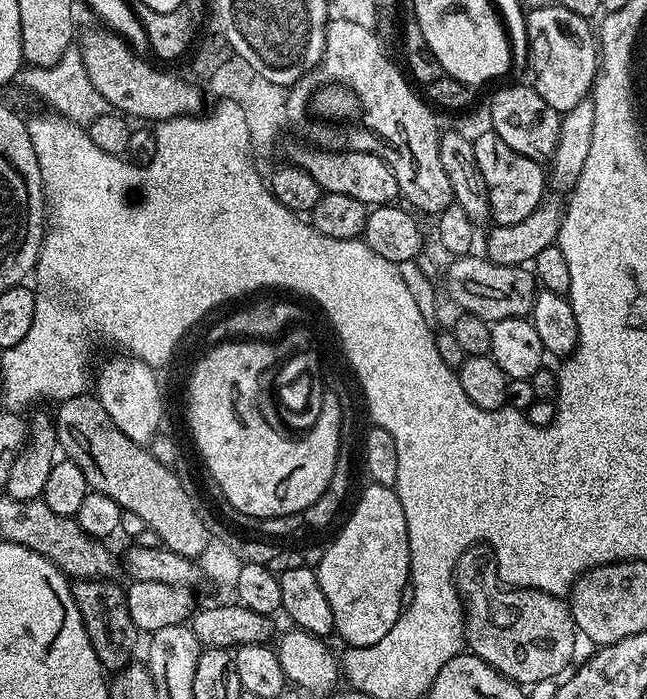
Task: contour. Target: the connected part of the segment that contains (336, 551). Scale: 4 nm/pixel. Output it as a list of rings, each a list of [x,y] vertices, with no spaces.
[[[369,483],[368,489],[360,496],[356,509],[348,516],[344,529],[336,536],[332,545],[324,549],[324,557],[316,568],[316,577],[320,579],[322,594],[330,602],[330,611],[334,614],[335,635],[341,636],[345,645],[354,648],[374,646],[390,634],[390,626],[398,622],[401,614],[402,588],[410,582],[408,563],[408,527],[406,514],[402,514],[402,502],[392,488],[381,484]]]

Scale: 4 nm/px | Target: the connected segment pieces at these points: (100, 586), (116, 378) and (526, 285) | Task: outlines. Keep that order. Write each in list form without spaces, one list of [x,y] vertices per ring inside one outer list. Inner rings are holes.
[[[77,580],[72,584],[72,597],[78,606],[78,614],[82,614],[82,622],[86,626],[86,634],[90,638],[90,646],[94,646],[94,654],[98,654],[98,662],[105,673],[121,672],[127,664],[133,663],[136,652],[138,631],[127,605],[127,594],[123,587],[107,580]]]
[[[116,354],[100,368],[96,376],[94,395],[102,402],[106,414],[135,444],[151,445],[152,437],[161,431],[160,419],[164,416],[164,400],[160,397],[160,384],[156,381],[157,369],[142,362],[137,356]]]
[[[483,255],[457,256],[447,265],[448,286],[446,293],[467,315],[477,316],[489,322],[506,318],[531,317],[536,301],[538,281],[527,267],[496,265]]]

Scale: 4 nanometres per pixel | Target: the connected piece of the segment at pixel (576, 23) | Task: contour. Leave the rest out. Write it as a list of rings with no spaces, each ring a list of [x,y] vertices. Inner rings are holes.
[[[549,2],[545,8],[533,8],[527,13],[528,25],[528,64],[527,71],[532,72],[530,87],[537,92],[545,102],[554,106],[561,114],[574,110],[578,102],[589,99],[592,84],[596,80],[598,67],[598,36],[585,17],[561,8],[559,3]]]

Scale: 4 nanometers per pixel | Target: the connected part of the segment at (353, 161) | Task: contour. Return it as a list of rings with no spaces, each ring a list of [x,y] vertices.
[[[304,146],[294,160],[295,167],[306,170],[318,182],[324,192],[346,194],[349,198],[358,198],[358,202],[369,206],[388,206],[392,199],[400,196],[398,178],[382,158],[372,152],[345,152],[343,150],[325,150],[315,146]]]

